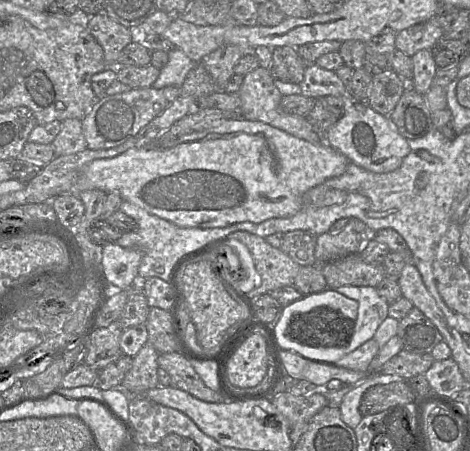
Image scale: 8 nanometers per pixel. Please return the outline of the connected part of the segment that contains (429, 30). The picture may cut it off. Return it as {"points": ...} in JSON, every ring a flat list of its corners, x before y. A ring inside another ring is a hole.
{"points":[[427,21,398,32,396,34,395,47,412,57,420,50,431,50,442,37,443,29]]}

